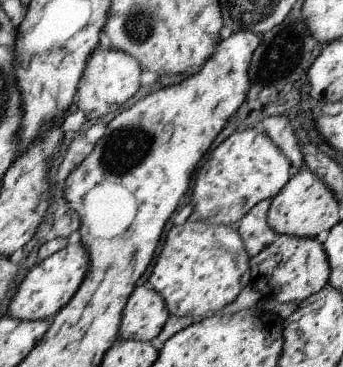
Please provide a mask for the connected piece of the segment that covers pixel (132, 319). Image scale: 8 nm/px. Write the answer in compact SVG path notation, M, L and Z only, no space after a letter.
M147 285L136 289L129 300L129 311L125 311L125 323L121 340L143 340L152 342L164 329L165 322L171 317L167 301L160 292Z

